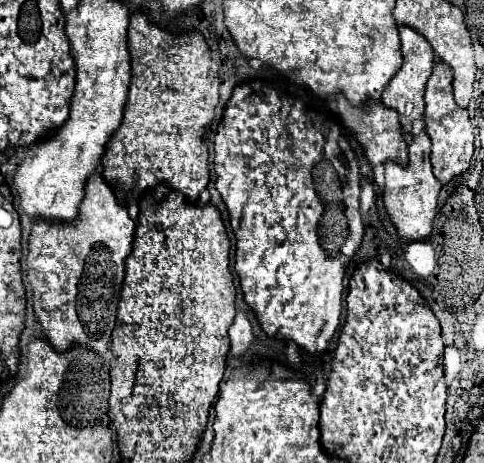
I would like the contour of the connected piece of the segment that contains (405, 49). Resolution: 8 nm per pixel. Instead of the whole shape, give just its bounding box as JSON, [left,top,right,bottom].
[382,25,434,133]

